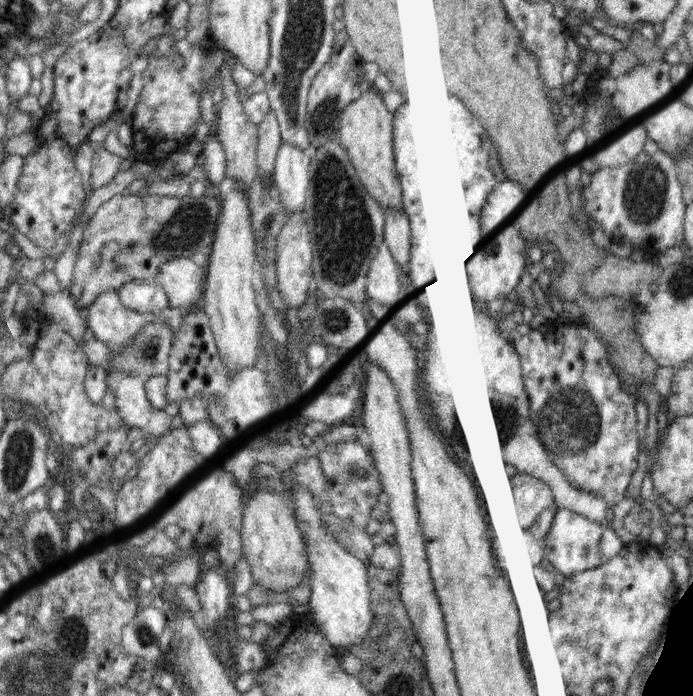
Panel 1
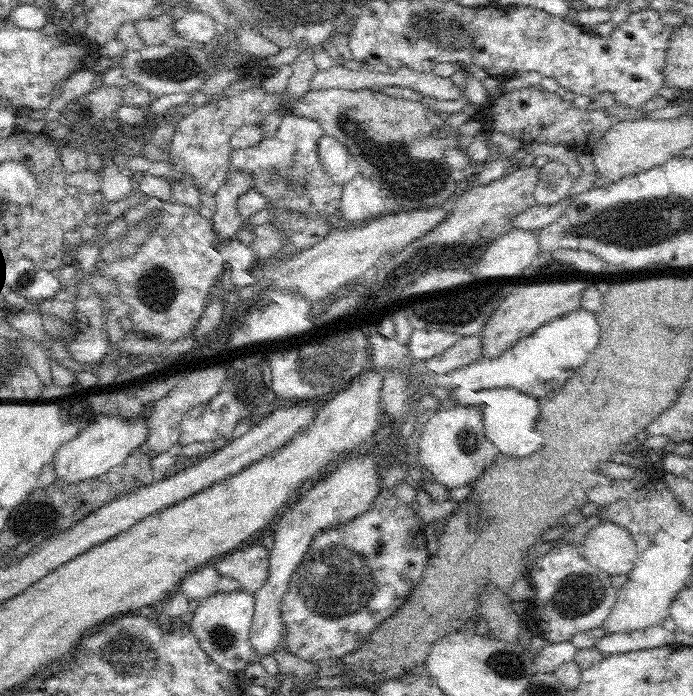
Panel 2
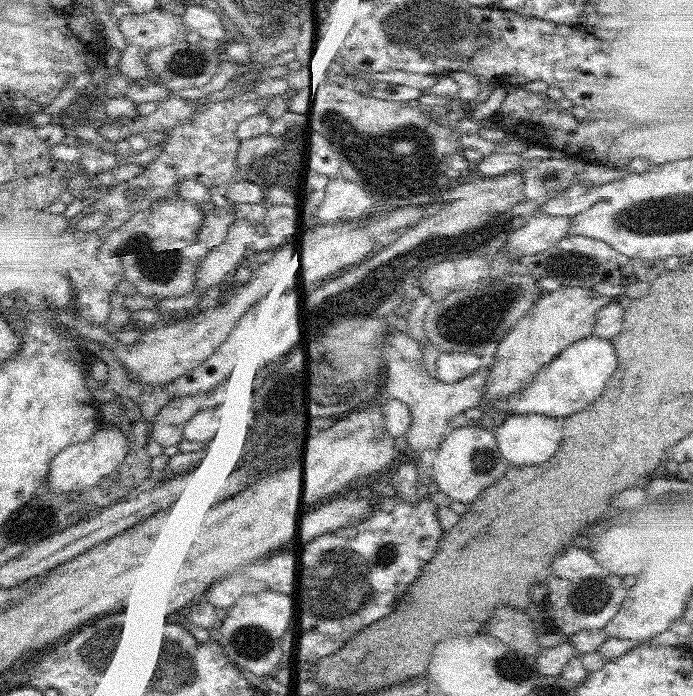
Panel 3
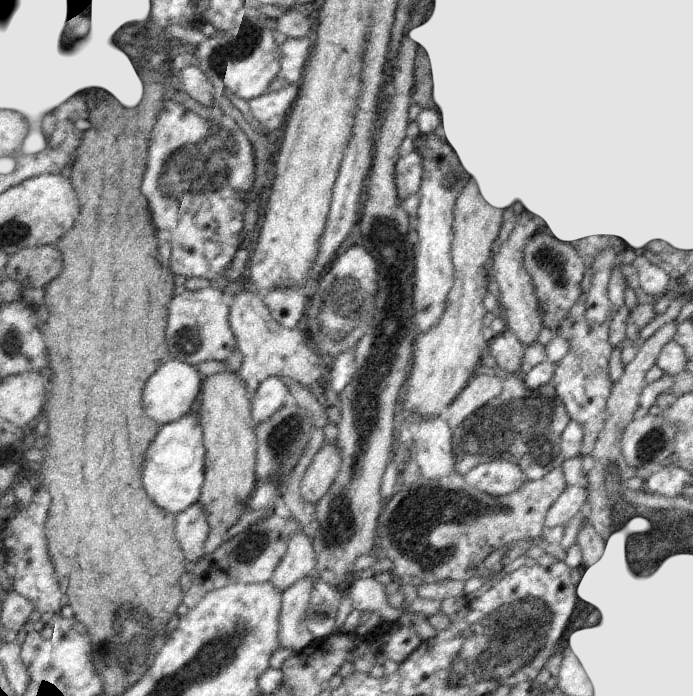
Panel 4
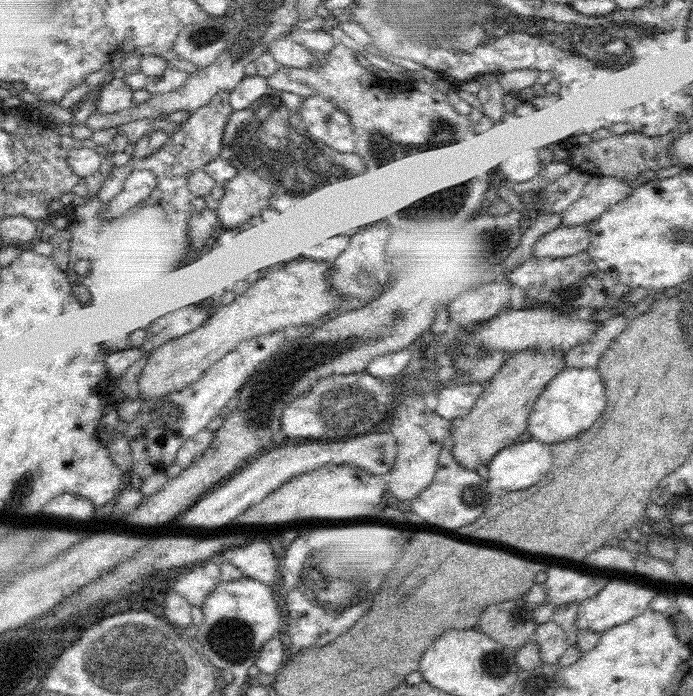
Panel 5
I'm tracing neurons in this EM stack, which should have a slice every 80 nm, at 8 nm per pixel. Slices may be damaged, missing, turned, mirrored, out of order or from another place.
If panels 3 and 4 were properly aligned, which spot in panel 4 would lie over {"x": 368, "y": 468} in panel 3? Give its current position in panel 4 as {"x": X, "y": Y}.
{"x": 265, "y": 256}

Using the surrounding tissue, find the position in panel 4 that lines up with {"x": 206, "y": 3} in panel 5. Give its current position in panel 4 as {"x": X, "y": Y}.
{"x": 666, "y": 478}

